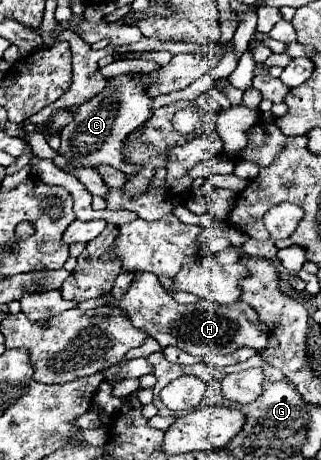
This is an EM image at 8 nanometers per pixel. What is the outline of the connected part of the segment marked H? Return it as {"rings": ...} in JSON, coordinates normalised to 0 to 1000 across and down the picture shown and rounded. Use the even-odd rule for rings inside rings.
{"rings":[[[445,596],[427,600],[396,630],[396,639],[377,652],[333,643],[296,648],[296,652],[265,652],[246,657],[246,674],[290,674],[296,665],[315,661],[352,661],[364,670],[383,670],[402,683],[402,696],[414,700],[421,713],[439,713],[458,722],[458,730],[483,735],[495,752],[551,752],[589,770],[607,774],[657,774],[657,770],[720,770],[757,752],[782,752],[794,761],[832,757],[832,717],[807,700],[801,678],[763,661],[763,657],[732,657],[732,661],[670,661],[651,652],[620,652],[614,661],[551,661],[539,643],[502,622],[489,600]]]}

